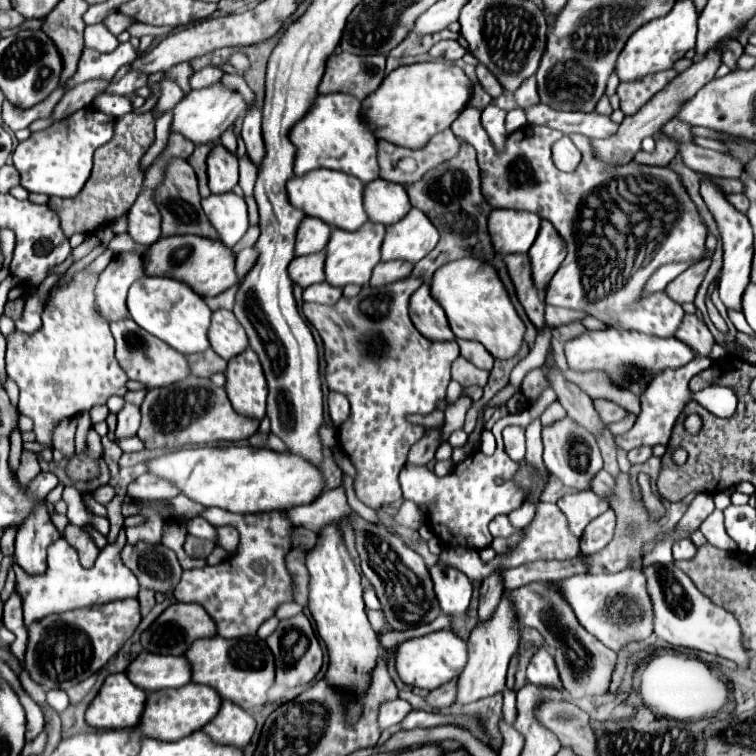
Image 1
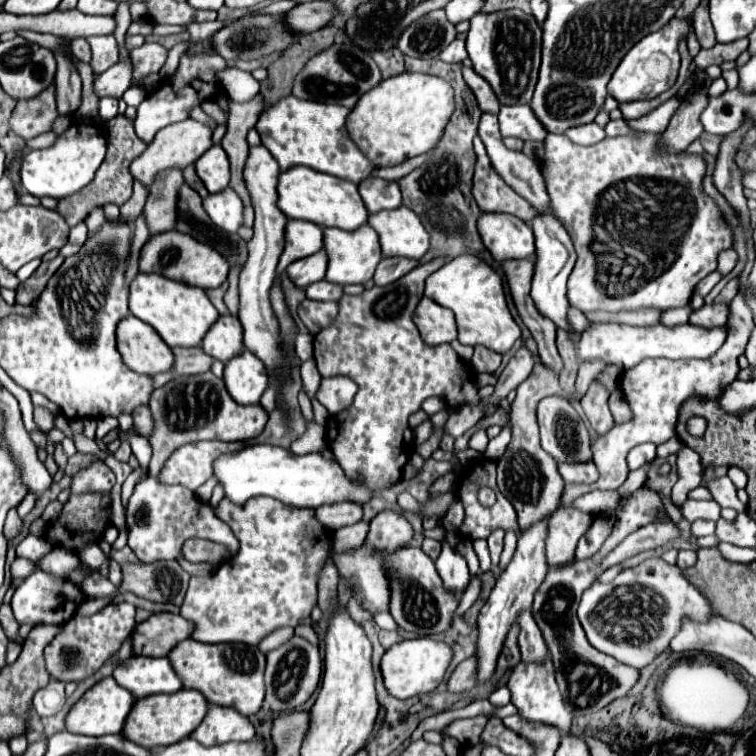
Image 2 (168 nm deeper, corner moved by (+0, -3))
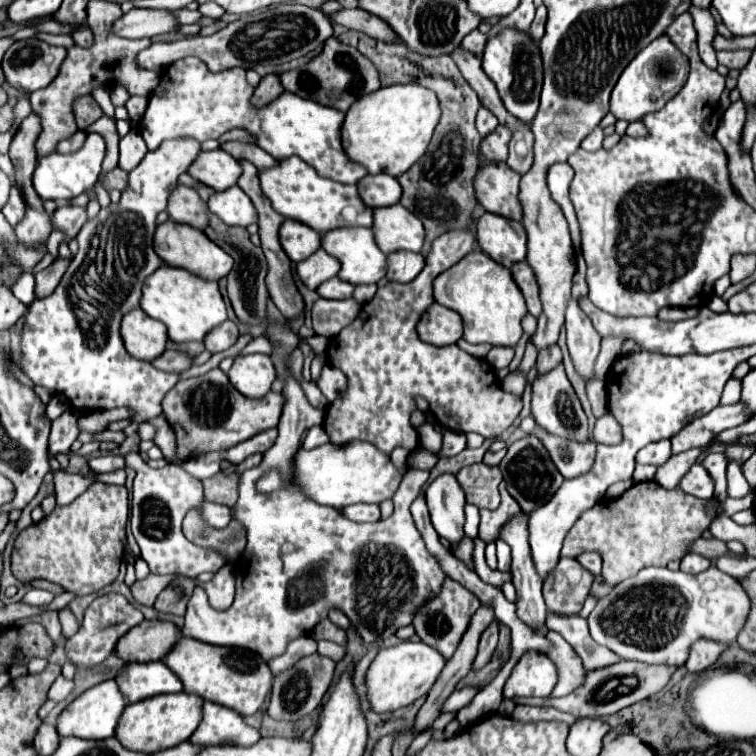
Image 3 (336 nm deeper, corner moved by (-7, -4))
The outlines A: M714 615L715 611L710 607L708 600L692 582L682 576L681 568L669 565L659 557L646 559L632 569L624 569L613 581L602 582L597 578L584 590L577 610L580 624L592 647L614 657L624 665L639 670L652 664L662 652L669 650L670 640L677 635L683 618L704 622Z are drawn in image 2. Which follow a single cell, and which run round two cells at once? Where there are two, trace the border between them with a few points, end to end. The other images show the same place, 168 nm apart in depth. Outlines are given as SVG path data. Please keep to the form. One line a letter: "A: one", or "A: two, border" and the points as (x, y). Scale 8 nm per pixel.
A: one

